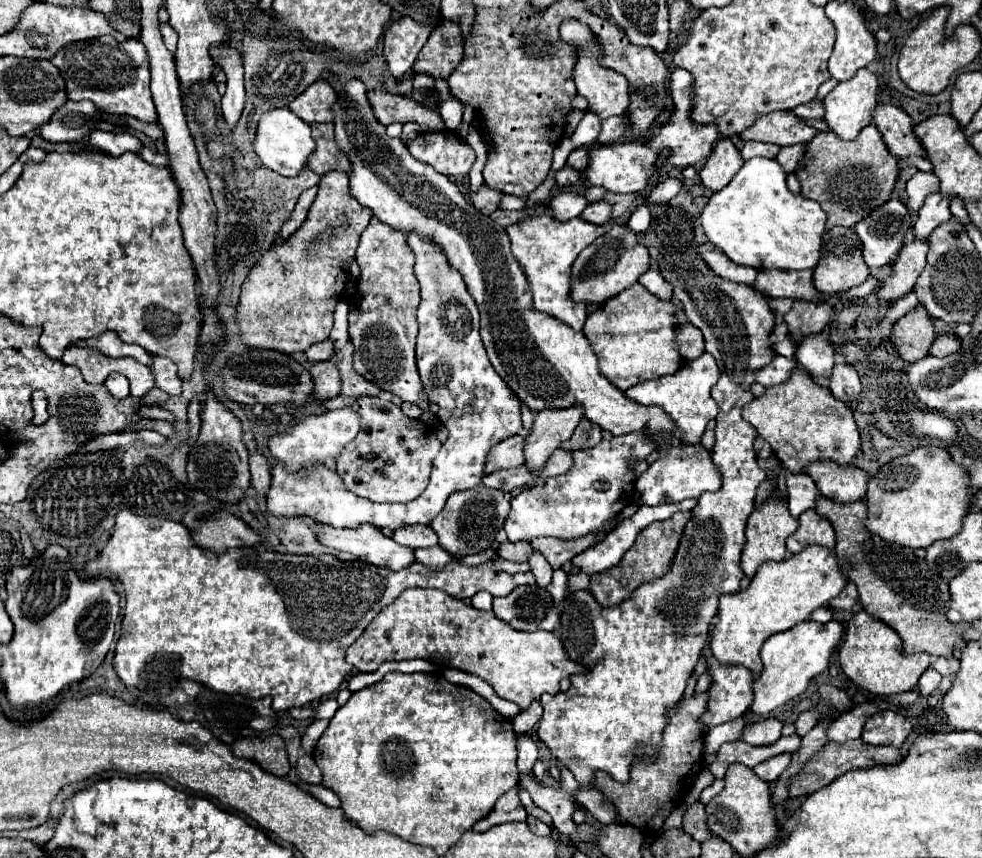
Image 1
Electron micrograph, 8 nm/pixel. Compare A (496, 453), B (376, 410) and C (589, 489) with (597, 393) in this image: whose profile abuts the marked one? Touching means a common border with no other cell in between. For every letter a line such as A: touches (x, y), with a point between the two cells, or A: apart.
A: apart
B: apart
C: touches (617, 436)

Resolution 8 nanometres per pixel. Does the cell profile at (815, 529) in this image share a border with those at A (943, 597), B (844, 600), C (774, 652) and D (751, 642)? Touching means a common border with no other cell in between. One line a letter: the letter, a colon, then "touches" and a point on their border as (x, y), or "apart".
A: touches (830, 523)
B: apart
C: apart
D: touches (814, 544)

